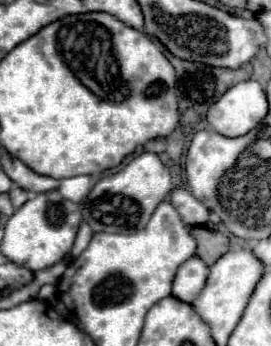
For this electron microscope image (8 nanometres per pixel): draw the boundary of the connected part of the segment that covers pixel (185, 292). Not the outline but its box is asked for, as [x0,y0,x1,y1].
[172,257,208,303]

